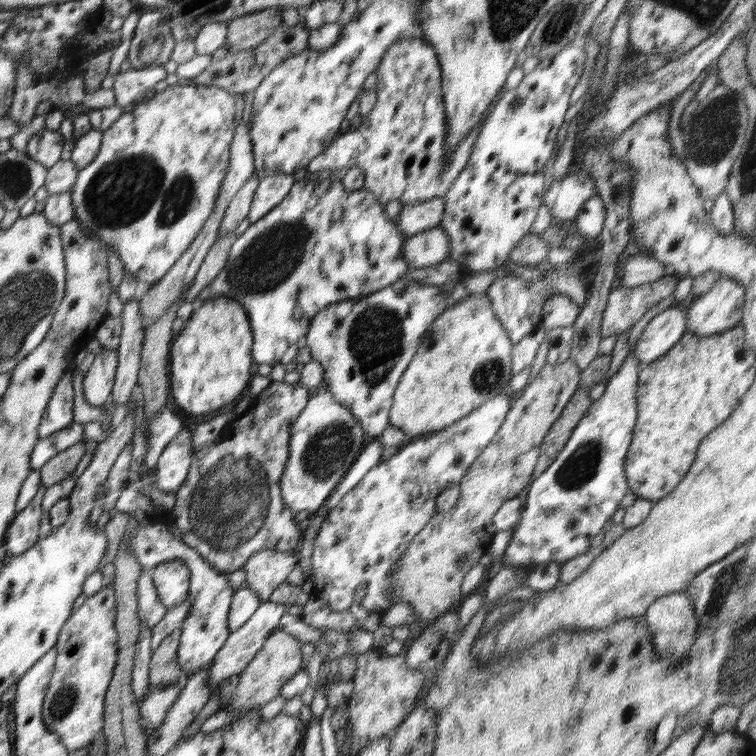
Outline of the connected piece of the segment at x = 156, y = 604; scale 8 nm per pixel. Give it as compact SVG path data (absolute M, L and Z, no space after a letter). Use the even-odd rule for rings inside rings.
M144 567L136 585L138 591L137 614L150 628L156 626L164 618L167 608L160 602L156 588L152 583L152 569Z

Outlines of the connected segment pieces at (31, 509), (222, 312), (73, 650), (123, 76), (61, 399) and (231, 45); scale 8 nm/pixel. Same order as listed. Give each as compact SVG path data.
M41 484L34 498L19 513L19 516L16 516L11 528L8 528L7 544L4 544L7 555L14 557L23 555L38 543L40 502L42 498L46 498L46 490L47 488Z
M208 297L202 303L197 303L192 316L171 343L171 402L198 416L241 398L250 382L252 345L253 334L247 312L238 301Z
M114 582L103 586L94 596L86 597L78 610L72 611L55 644L59 652L52 673L52 688L43 700L43 721L47 729L59 736L69 751L90 746L103 727L105 694L118 655L119 632L115 625Z
M164 67L130 69L118 73L111 88L114 90L116 106L123 109L132 107L137 101L150 95L154 86L164 81L167 75Z
M71 369L57 384L53 398L50 400L43 420L39 424L40 438L54 435L73 423L73 400L75 397L73 378Z
M278 7L239 16L228 22L225 45L230 52L256 48L272 36L282 22L282 11Z

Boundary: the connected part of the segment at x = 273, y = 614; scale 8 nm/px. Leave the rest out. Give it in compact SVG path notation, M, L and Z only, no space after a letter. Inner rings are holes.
M269 600L263 602L246 623L242 624L238 630L232 631L229 634L224 646L220 648L220 652L216 654L212 666L209 668L207 686L211 688L211 692L220 682L228 679L229 676L239 675L252 662L287 610L288 608L285 604L270 602Z

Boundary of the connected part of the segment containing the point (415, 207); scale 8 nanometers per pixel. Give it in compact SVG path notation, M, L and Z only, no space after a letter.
M443 197L430 200L405 203L401 213L397 216L397 229L411 237L425 230L438 227L444 214L445 202Z

